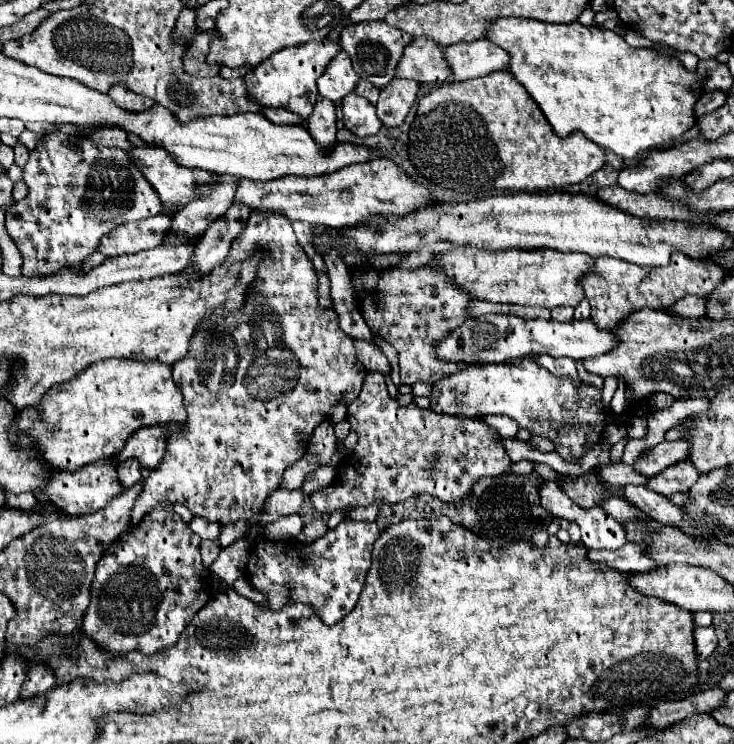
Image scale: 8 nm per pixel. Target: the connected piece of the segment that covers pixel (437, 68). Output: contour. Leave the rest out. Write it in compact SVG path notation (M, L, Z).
M416 37L406 49L400 65L396 67L398 77L416 79L420 83L444 83L450 79L452 69L448 69L444 59L444 49L430 37Z

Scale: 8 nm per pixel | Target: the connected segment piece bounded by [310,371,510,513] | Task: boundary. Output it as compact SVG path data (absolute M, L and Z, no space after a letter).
M378 371L366 373L362 391L348 407L346 419L358 433L358 445L354 455L344 459L334 485L310 495L318 513L374 501L394 505L418 493L430 493L442 501L460 501L470 493L476 479L502 475L510 465L498 443L500 435L482 419L432 413L432 409L420 409L416 403L400 405L388 395L384 375Z

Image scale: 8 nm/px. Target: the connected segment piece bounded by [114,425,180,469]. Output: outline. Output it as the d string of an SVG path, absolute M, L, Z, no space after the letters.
M154 425L154 427L148 427L148 429L140 429L128 439L124 453L120 457L114 457L114 461L120 463L124 459L134 457L142 463L142 467L154 469L164 459L168 431L178 431L178 429L180 429L180 425Z

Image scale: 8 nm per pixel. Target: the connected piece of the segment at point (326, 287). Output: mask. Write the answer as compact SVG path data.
M316 271L316 275L318 275L318 303L322 309L330 309L334 305L330 295L330 279L322 271Z

